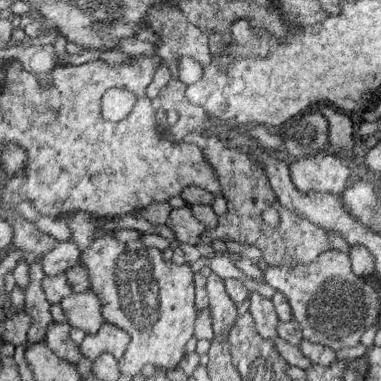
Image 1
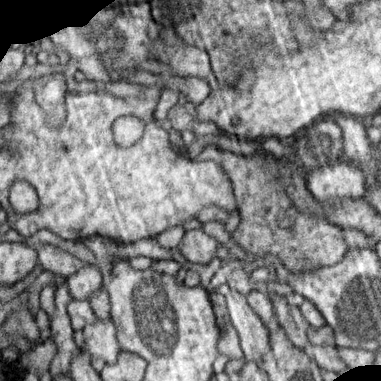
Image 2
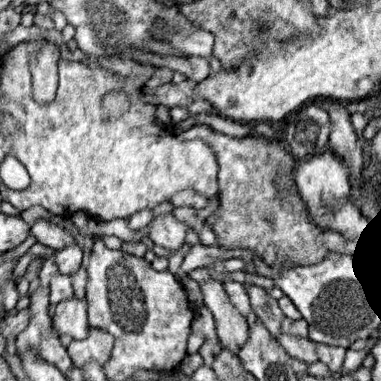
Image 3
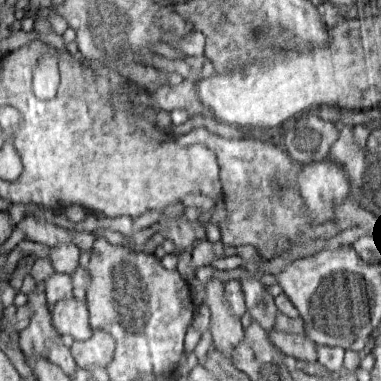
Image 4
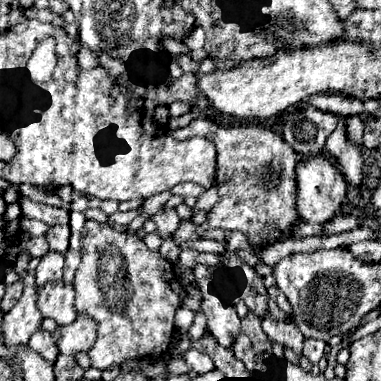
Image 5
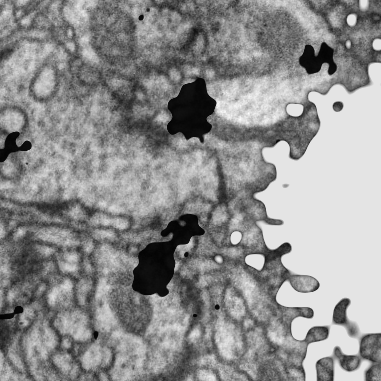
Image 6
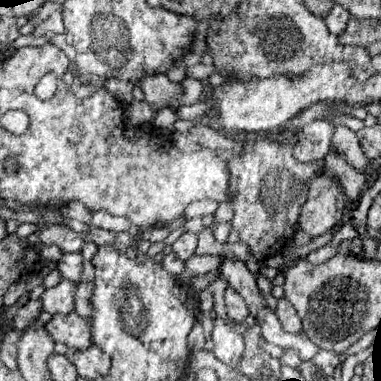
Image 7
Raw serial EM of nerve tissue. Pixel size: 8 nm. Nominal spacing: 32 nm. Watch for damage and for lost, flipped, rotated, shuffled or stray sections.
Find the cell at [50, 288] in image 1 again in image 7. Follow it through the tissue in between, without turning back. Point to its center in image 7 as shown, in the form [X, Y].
[60, 299]

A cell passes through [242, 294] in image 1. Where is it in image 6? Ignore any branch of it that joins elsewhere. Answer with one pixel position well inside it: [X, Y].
[235, 307]

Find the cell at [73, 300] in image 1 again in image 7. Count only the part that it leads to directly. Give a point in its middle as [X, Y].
[70, 330]

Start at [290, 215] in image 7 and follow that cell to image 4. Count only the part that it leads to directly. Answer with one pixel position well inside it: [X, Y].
[261, 191]

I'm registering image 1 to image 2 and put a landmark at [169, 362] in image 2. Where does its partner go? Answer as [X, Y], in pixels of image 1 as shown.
[150, 338]

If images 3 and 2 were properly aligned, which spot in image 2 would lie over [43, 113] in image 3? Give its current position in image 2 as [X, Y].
[54, 137]

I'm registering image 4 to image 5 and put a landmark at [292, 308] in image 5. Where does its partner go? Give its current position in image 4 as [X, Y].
[302, 316]

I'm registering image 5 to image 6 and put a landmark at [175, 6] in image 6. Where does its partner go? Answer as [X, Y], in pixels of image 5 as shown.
[178, 0]

